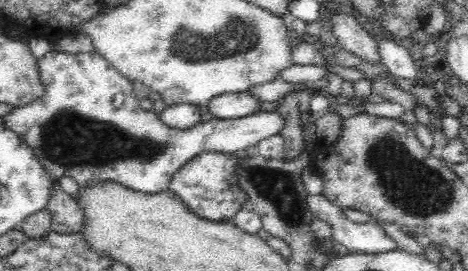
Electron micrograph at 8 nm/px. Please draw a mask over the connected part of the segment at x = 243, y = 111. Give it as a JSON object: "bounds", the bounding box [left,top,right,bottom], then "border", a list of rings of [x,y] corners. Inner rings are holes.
{"bounds":[208,91,260,119],"border":[[[248,91],[215,96],[210,100],[208,111],[217,119],[244,118],[260,111],[260,100]]]}

